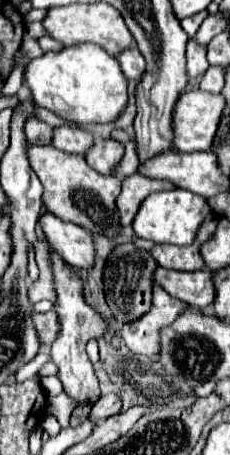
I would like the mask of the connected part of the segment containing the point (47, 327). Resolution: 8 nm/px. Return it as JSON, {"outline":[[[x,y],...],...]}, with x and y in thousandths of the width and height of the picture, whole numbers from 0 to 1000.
{"outline":[[[235,684],[148,688],[148,714],[165,723],[165,741],[183,741],[183,758],[235,754],[235,745],[252,741],[252,727],[261,727],[252,692]]]}

